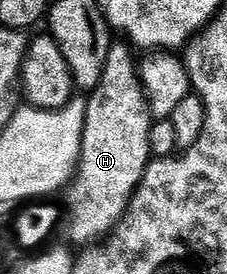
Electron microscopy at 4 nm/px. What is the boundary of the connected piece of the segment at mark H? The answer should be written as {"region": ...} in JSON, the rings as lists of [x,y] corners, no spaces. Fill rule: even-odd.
{"region":[[[110,45],[109,55],[103,68],[101,83],[91,91],[85,103],[85,127],[81,137],[81,159],[77,161],[76,175],[68,187],[69,194],[69,238],[84,248],[100,243],[108,238],[109,233],[117,226],[117,221],[125,215],[133,193],[149,166],[151,155],[149,152],[149,128],[151,115],[149,106],[145,102],[145,93],[141,87],[141,80],[137,77],[138,63],[133,62],[134,51],[128,45]]]}

